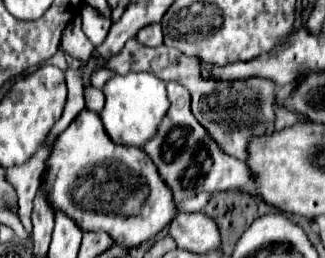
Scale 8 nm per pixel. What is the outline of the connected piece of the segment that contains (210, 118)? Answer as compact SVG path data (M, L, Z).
M136 38L126 42L122 52L110 58L108 68L118 74L130 72L152 72L160 80L180 80L192 94L192 114L206 128L206 132L216 140L224 154L230 154L246 162L246 146L250 138L262 136L274 126L276 118L276 84L266 78L248 78L248 80L214 80L202 76L204 68L198 58L186 58L180 50L168 46L142 46Z

